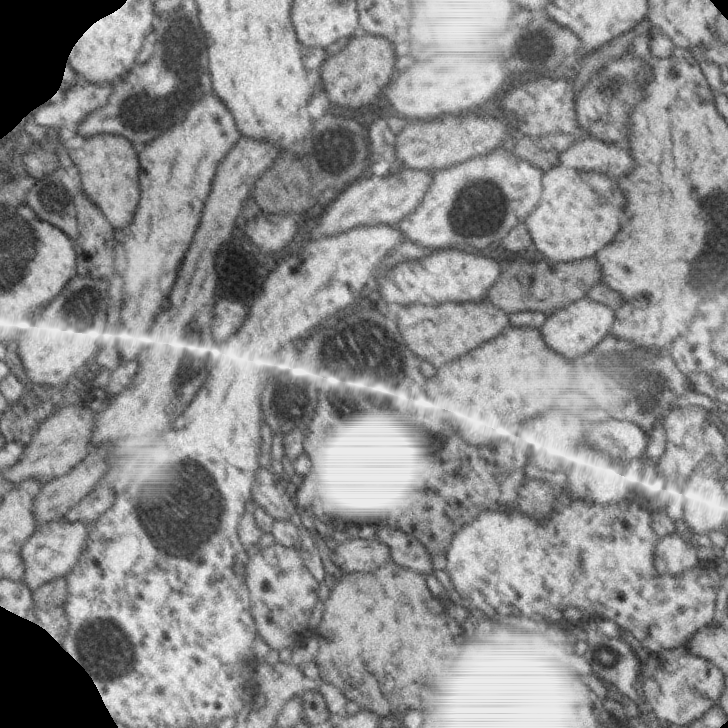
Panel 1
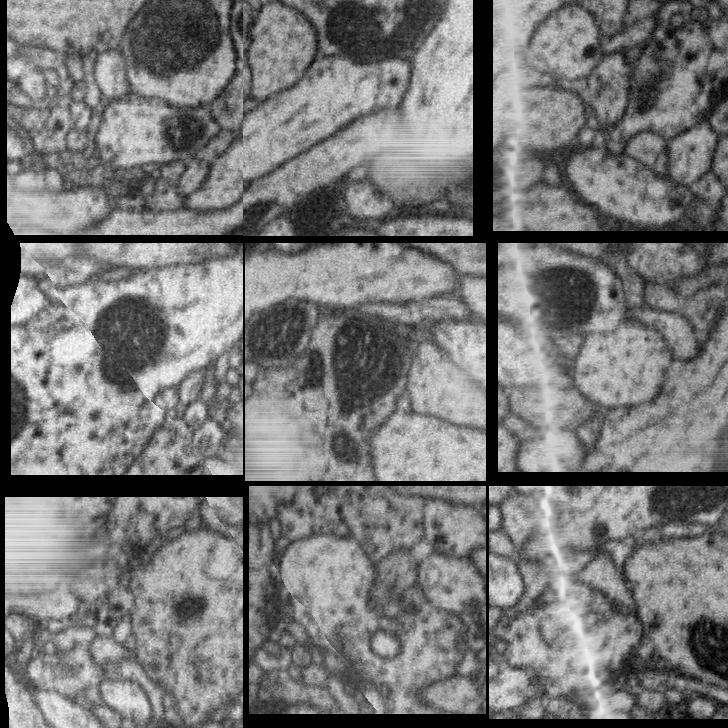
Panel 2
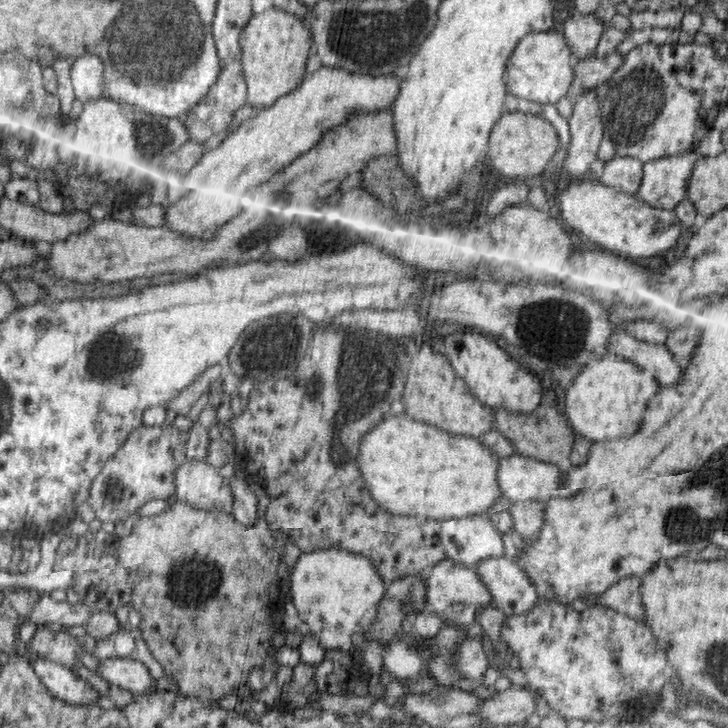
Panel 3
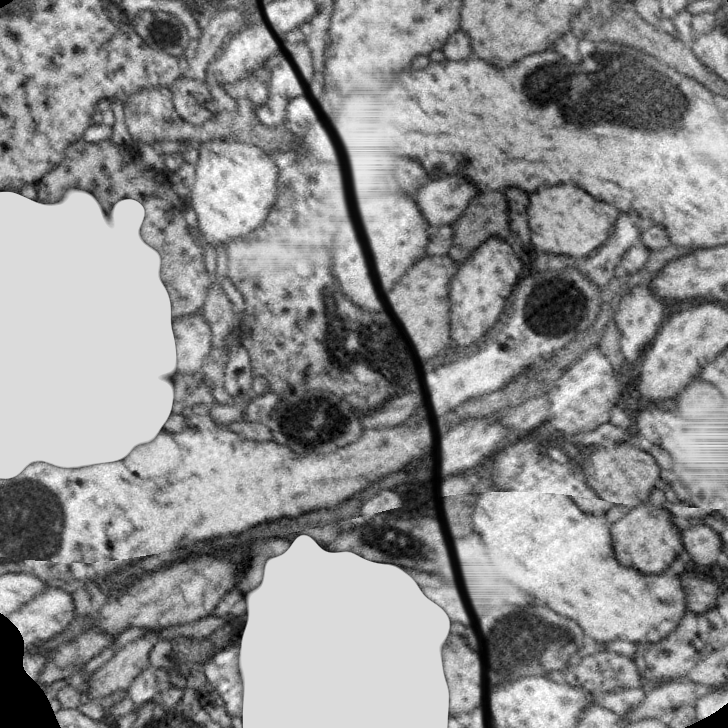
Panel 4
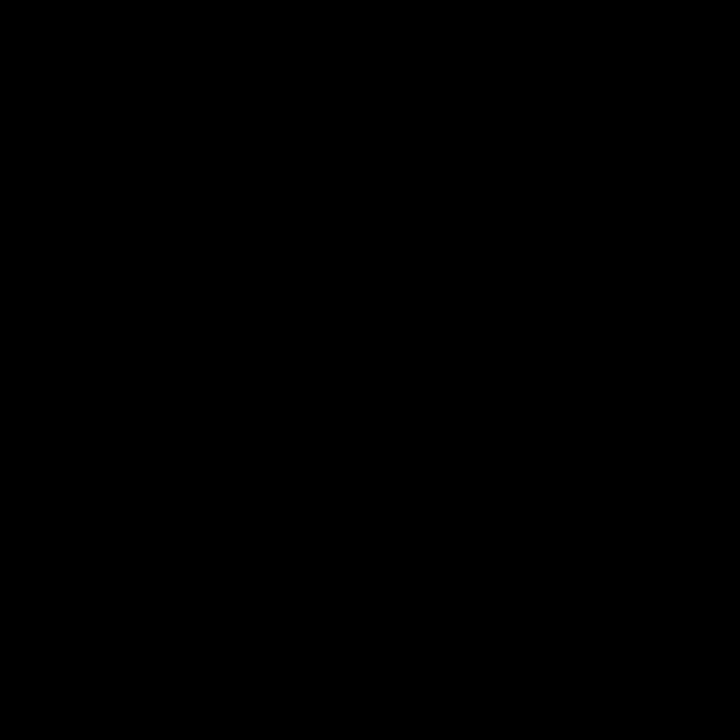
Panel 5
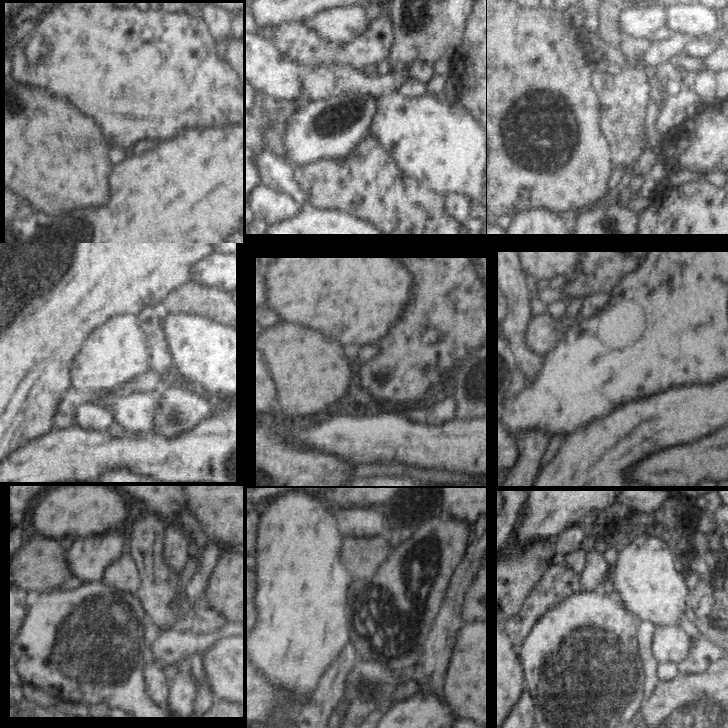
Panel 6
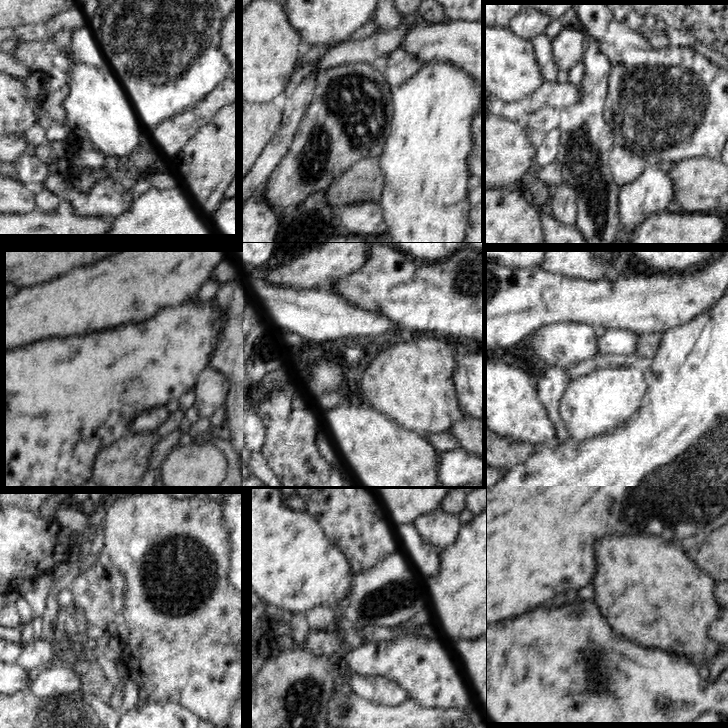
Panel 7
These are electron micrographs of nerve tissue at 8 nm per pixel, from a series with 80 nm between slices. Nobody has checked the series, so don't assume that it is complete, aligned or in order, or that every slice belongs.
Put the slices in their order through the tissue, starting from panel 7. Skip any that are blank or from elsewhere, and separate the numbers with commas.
7, 6, 4, 3, 2, 1

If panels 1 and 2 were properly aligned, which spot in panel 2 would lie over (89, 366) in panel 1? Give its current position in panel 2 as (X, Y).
(156, 171)

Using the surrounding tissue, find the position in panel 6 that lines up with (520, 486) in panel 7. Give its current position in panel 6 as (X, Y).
(184, 251)

